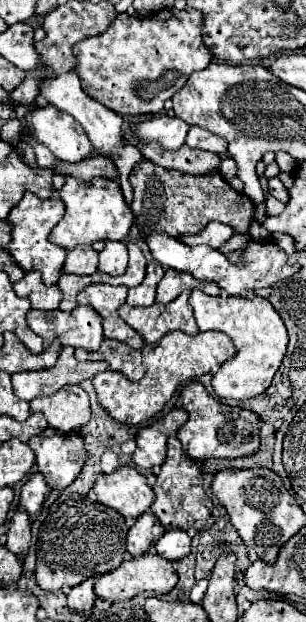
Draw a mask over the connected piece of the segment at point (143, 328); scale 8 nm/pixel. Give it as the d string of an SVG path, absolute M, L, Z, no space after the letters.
M186 290L170 304L154 304L148 308L134 308L124 304L118 308L118 314L144 338L144 344L154 344L164 334L174 330L194 336L198 334L198 326L194 320L194 312L188 304L188 296L190 292Z

